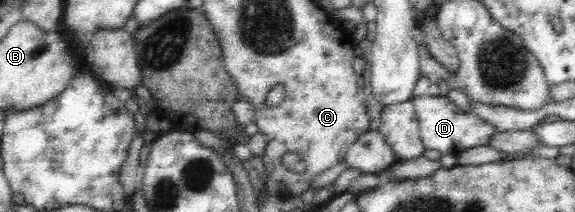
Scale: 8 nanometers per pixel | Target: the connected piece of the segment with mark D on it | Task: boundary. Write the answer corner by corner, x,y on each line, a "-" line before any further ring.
418,96
412,99
412,104
419,121
419,136
422,144
426,149
438,150
442,155
456,155
468,148
488,145
492,136
497,134
497,131
488,122
461,110
456,104
448,101
446,97

